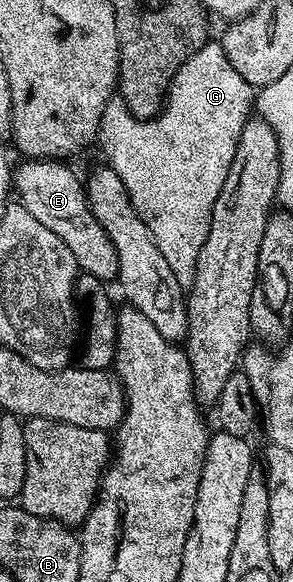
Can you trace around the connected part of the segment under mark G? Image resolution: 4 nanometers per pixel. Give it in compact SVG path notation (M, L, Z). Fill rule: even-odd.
M208 40L192 58L185 60L185 64L181 64L177 76L171 82L171 91L167 93L163 111L156 118L135 118L129 112L129 108L123 102L123 99L118 96L111 98L109 104L105 104L101 127L103 154L107 157L104 159L115 169L117 176L121 176L121 180L129 192L129 200L133 200L133 208L137 208L137 216L141 216L141 220L145 220L145 228L149 228L149 236L153 236L153 244L157 244L161 256L165 256L173 276L177 276L177 284L181 284L184 292L190 290L193 284L193 276L197 276L197 256L201 256L201 244L205 244L205 236L209 236L213 204L217 204L217 196L221 196L221 184L225 184L225 176L229 176L229 164L233 164L233 152L237 152L237 140L241 140L241 128L245 128L247 119L252 117L256 102L256 87L250 86L245 80L241 80L237 68L233 68L233 64L229 64L229 56L225 56L222 41Z

